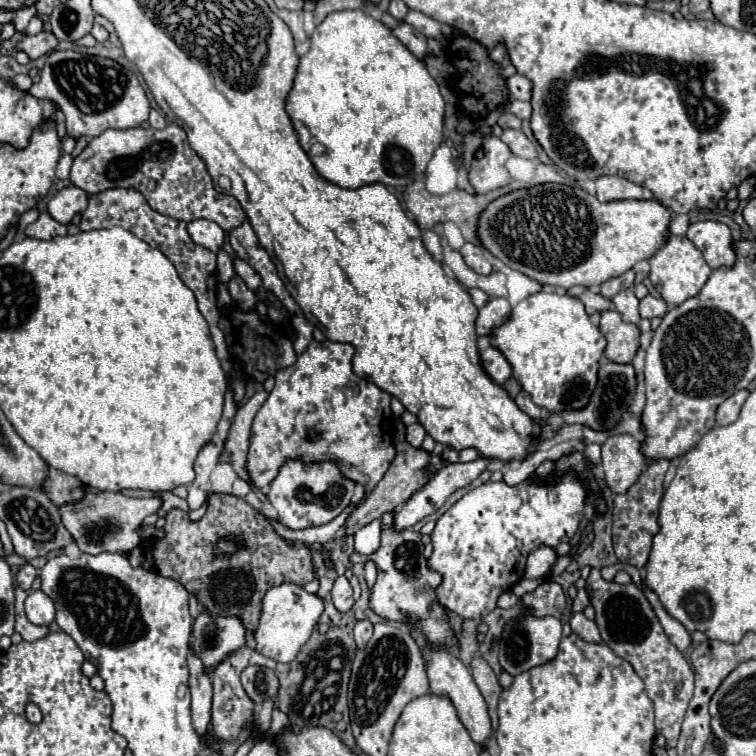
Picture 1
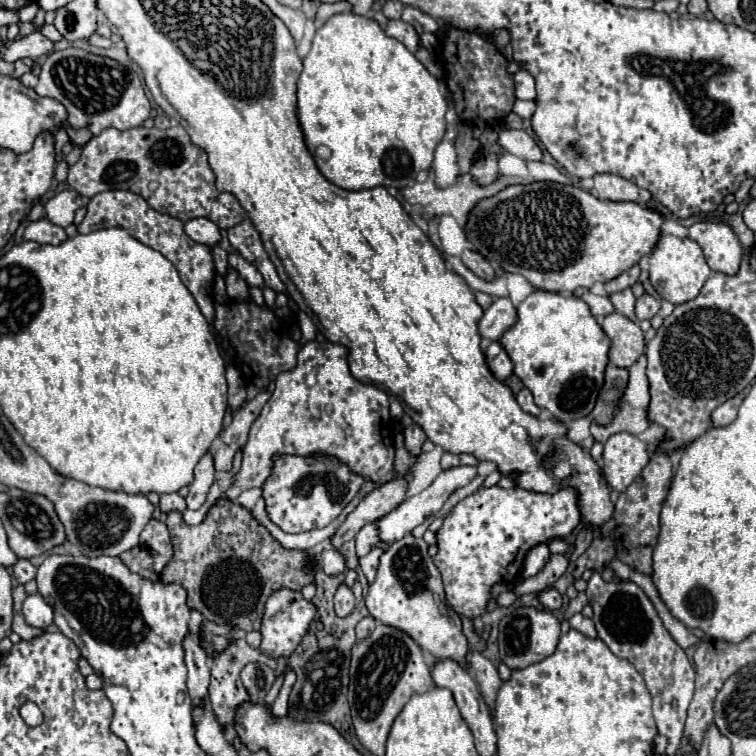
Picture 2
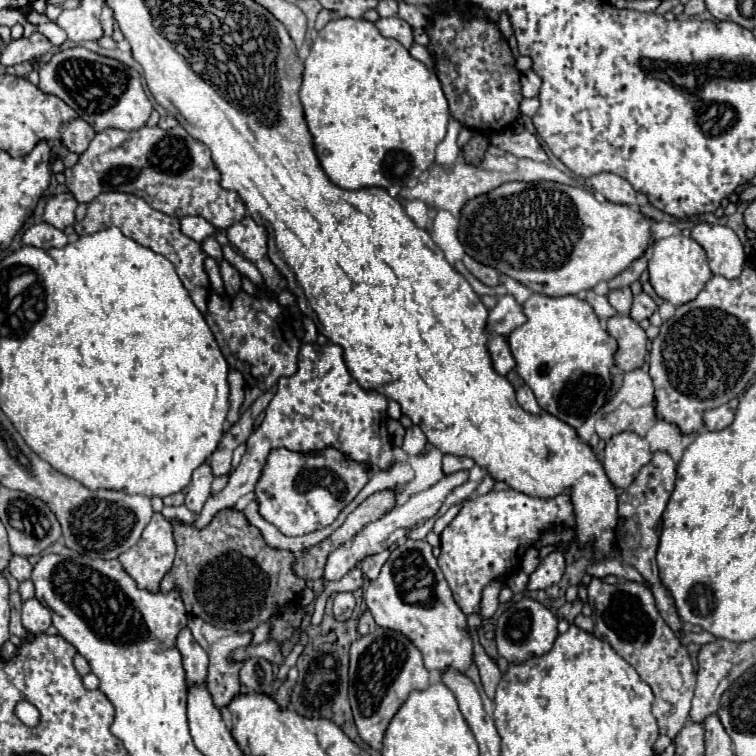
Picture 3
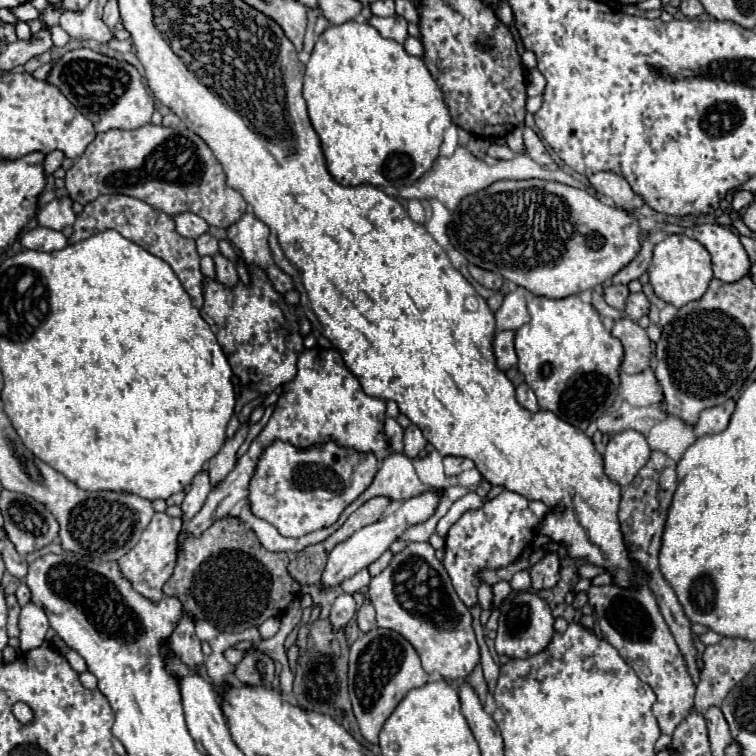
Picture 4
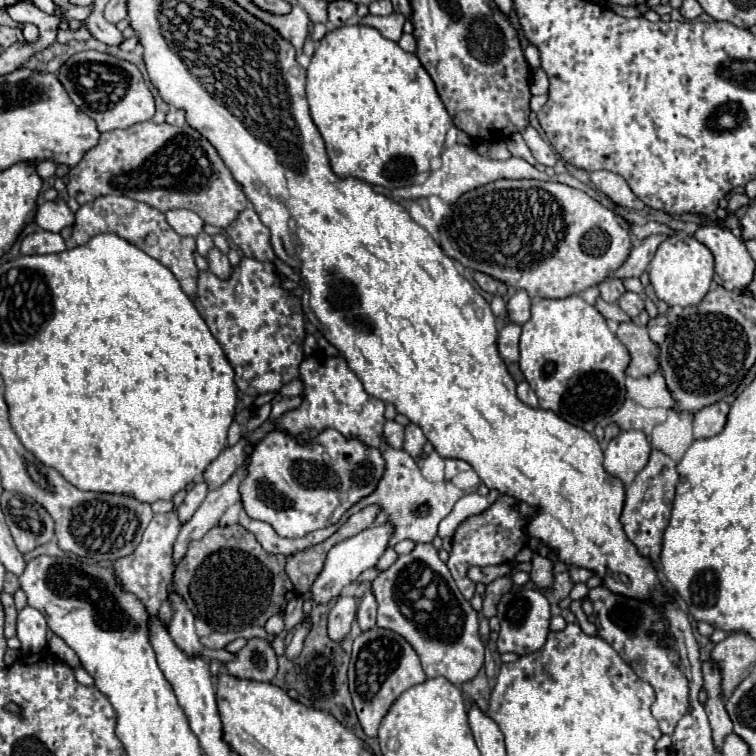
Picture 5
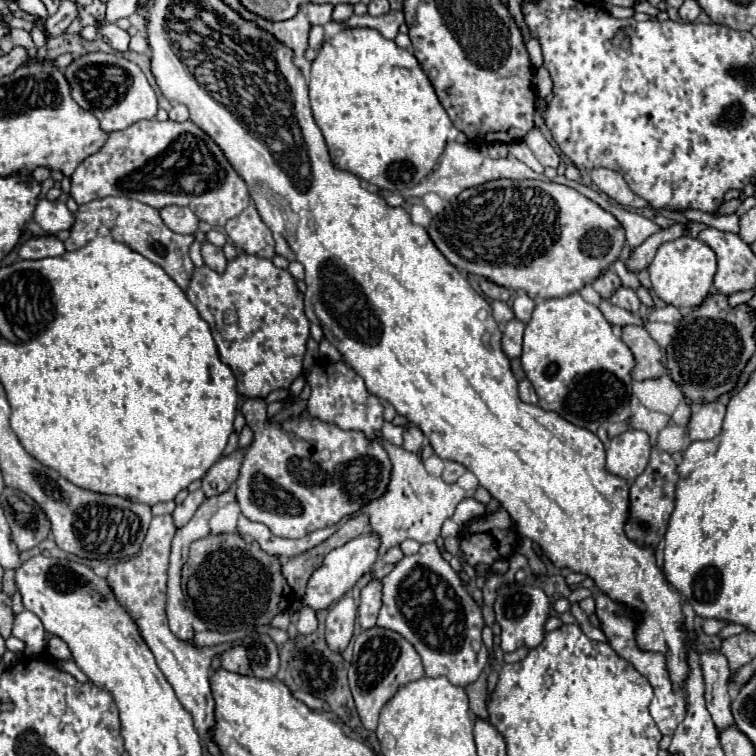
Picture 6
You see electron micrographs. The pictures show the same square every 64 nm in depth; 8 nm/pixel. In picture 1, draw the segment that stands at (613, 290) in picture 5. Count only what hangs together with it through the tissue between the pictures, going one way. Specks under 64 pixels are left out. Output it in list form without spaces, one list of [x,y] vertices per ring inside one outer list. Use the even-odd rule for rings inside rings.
[[[622,290],[612,298],[616,310],[622,314],[624,322],[632,322],[638,324],[640,322],[640,314],[638,314],[638,298],[634,296],[632,290]]]

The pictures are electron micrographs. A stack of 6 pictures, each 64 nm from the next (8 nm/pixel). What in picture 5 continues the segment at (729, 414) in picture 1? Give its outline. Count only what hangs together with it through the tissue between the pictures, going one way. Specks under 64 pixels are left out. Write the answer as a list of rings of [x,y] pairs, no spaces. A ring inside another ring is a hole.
[[[716,402],[698,410],[694,414],[694,438],[700,440],[716,436],[726,424],[726,414],[728,414],[726,402]]]

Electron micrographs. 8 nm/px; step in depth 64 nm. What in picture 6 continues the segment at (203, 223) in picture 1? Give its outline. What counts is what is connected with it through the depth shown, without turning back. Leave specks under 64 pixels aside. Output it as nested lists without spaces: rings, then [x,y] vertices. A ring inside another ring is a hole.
[[[164,206],[160,210],[160,218],[170,230],[178,234],[194,234],[198,230],[198,218],[190,208]]]

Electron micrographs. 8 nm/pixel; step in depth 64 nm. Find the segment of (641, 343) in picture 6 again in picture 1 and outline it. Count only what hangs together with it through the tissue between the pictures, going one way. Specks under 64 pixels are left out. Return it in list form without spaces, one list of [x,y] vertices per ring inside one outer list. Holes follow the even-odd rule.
[[[616,310],[602,312],[600,330],[608,340],[604,356],[616,364],[630,364],[640,348],[640,330],[636,324],[628,324]]]

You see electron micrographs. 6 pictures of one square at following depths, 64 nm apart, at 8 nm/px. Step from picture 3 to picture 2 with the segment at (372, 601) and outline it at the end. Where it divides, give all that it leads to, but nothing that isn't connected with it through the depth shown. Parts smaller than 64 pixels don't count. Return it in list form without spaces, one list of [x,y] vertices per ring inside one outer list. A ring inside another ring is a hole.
[[[412,534],[390,544],[382,554],[376,580],[370,584],[366,594],[366,608],[376,622],[406,632],[424,652],[436,662],[454,660],[466,666],[468,640],[462,634],[462,620],[454,608],[446,602],[444,584],[440,570],[428,554],[428,544]]]

